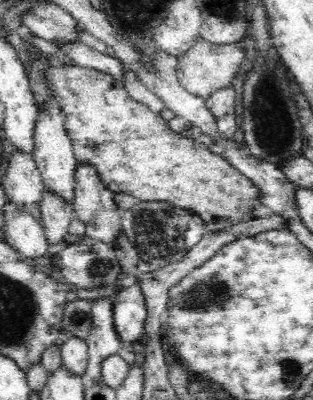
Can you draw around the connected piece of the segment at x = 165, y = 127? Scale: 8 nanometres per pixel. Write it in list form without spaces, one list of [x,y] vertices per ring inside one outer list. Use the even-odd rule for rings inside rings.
[[[49,65],[44,72],[48,88],[55,91],[66,116],[65,128],[72,142],[77,162],[92,164],[103,185],[113,193],[129,194],[140,202],[169,202],[178,208],[193,210],[205,222],[206,232],[217,232],[255,219],[254,202],[262,201],[261,190],[239,170],[210,151],[198,140],[175,134],[161,115],[152,112],[147,105],[135,101],[127,93],[123,81],[93,68],[77,65]]]

